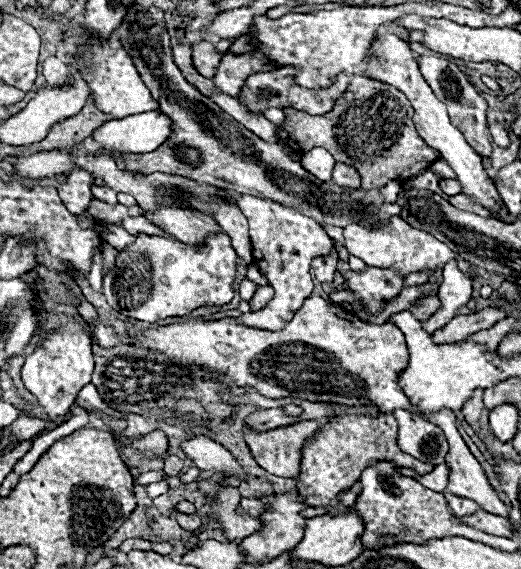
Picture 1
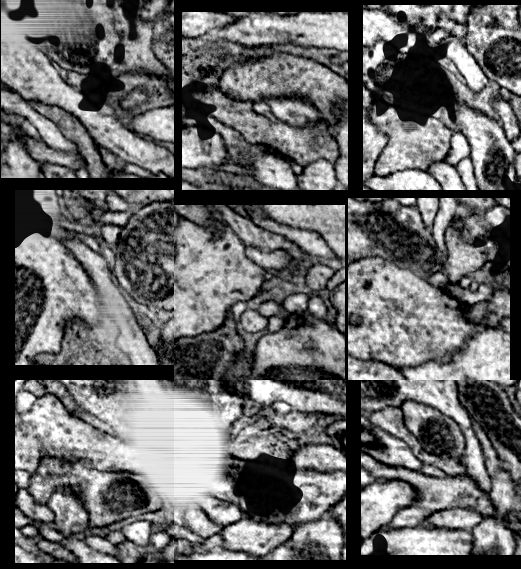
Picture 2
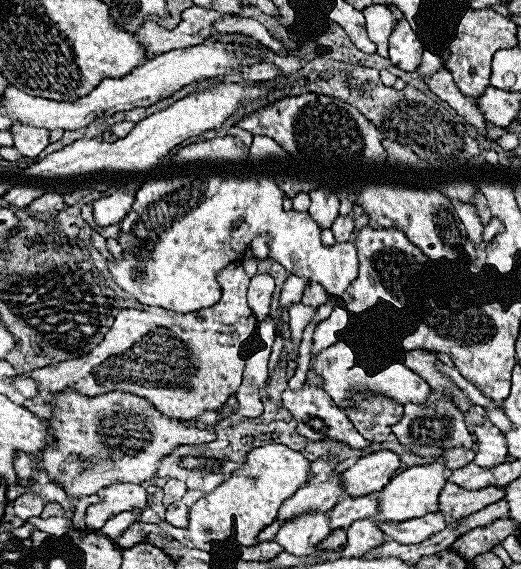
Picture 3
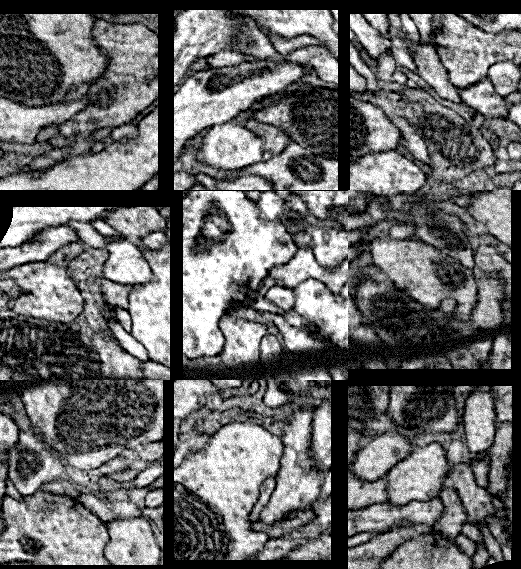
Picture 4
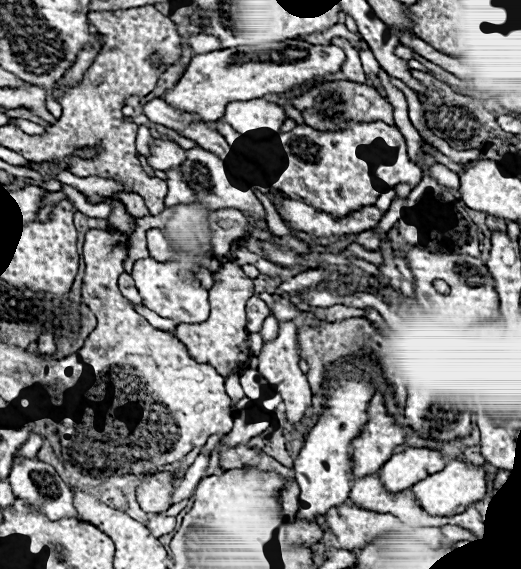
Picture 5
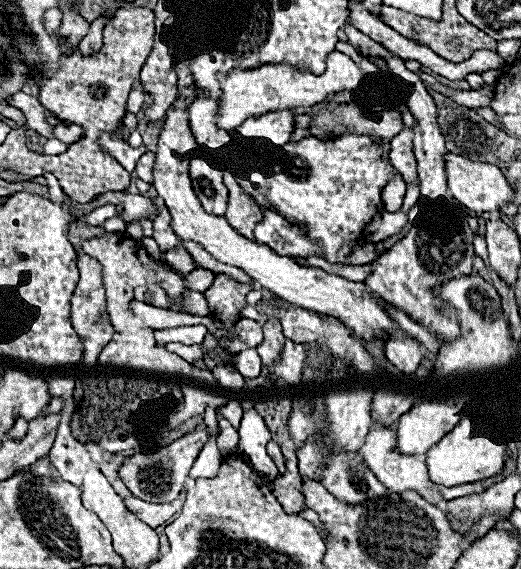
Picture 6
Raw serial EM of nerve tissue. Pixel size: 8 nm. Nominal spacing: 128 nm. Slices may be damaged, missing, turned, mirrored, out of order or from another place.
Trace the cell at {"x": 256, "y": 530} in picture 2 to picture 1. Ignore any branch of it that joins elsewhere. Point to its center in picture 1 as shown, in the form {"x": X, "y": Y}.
{"x": 217, "y": 561}

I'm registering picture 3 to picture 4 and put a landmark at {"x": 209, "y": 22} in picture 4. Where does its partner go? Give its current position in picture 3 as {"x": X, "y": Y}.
{"x": 215, "y": 28}

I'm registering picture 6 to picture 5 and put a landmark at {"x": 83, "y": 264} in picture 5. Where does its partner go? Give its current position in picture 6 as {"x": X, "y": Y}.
{"x": 83, "y": 283}

